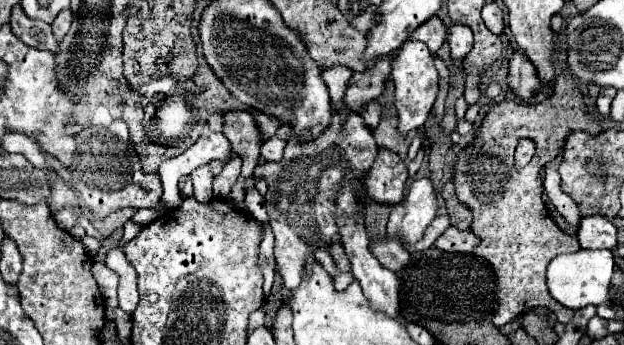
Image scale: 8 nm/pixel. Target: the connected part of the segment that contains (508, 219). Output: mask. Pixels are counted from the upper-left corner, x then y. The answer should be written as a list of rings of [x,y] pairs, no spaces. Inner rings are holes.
[[[562,72],[556,92],[542,104],[522,104],[514,100],[494,104],[478,130],[474,146],[466,148],[456,162],[454,184],[458,200],[472,210],[472,230],[482,238],[474,254],[486,258],[498,278],[498,308],[492,318],[496,326],[504,326],[536,306],[550,308],[558,322],[570,322],[574,316],[574,310],[566,310],[566,306],[560,306],[550,296],[546,268],[558,254],[580,250],[580,244],[574,236],[564,234],[556,226],[542,200],[544,164],[563,150],[562,140],[566,140],[572,130],[598,134],[600,124],[586,112],[582,90],[572,80],[570,72]],[[520,138],[532,138],[536,142],[536,154],[522,170],[514,166],[514,148]]]

